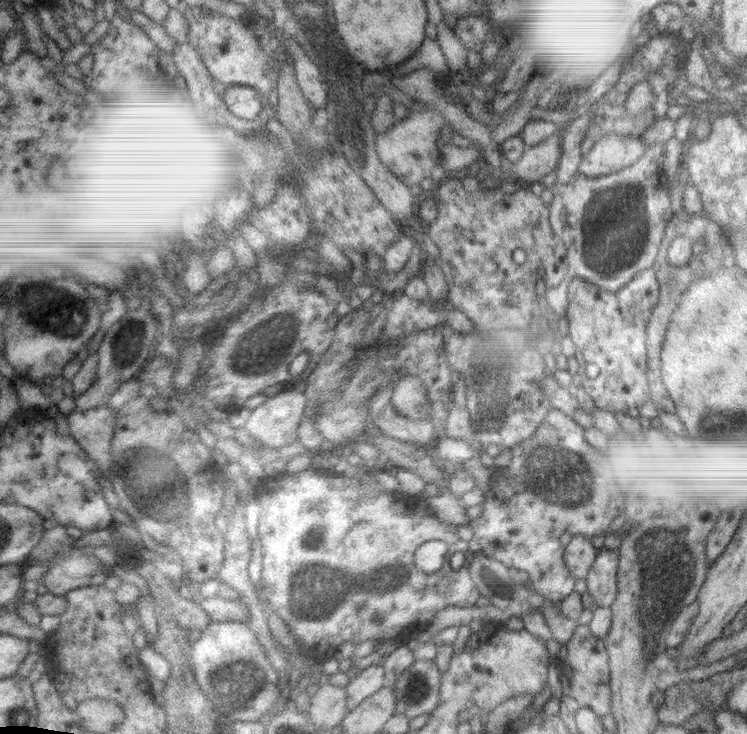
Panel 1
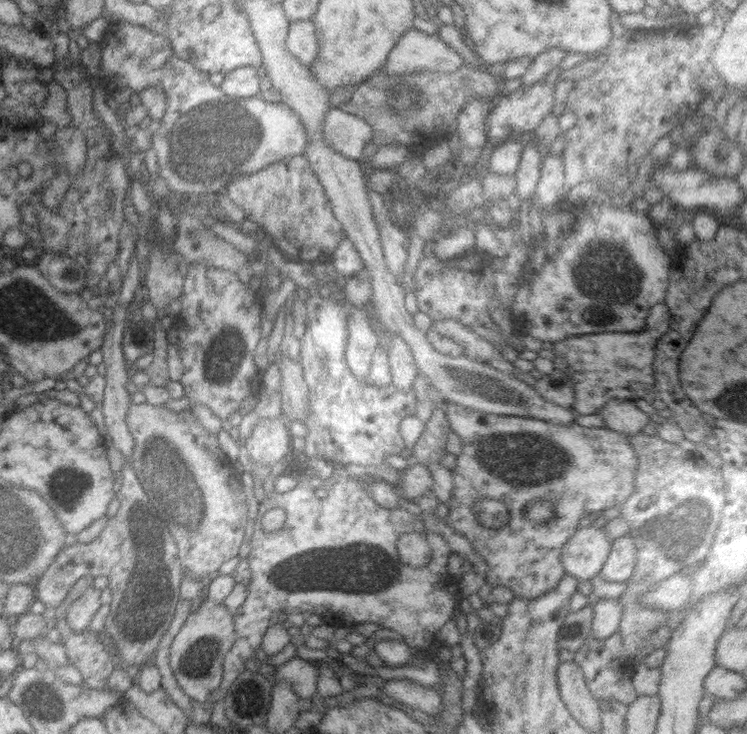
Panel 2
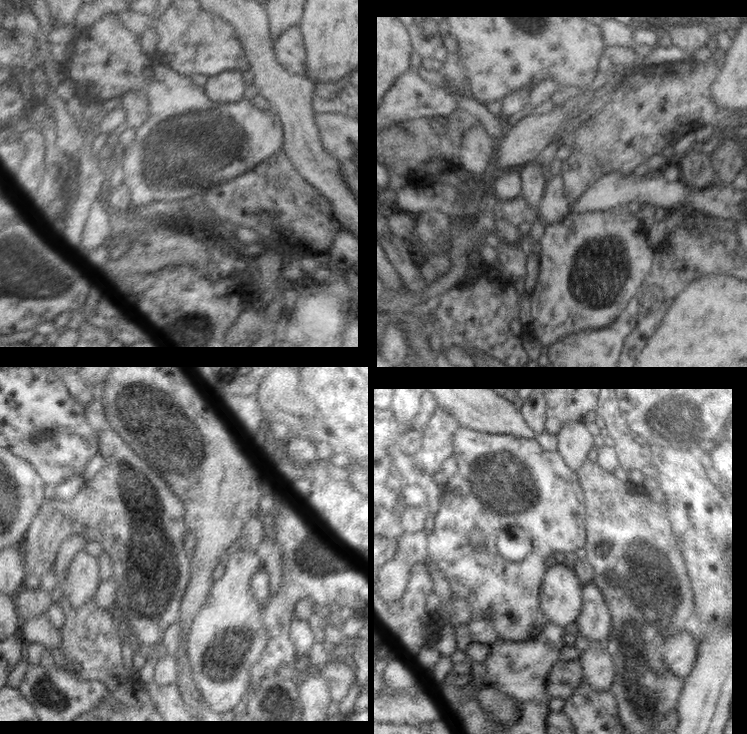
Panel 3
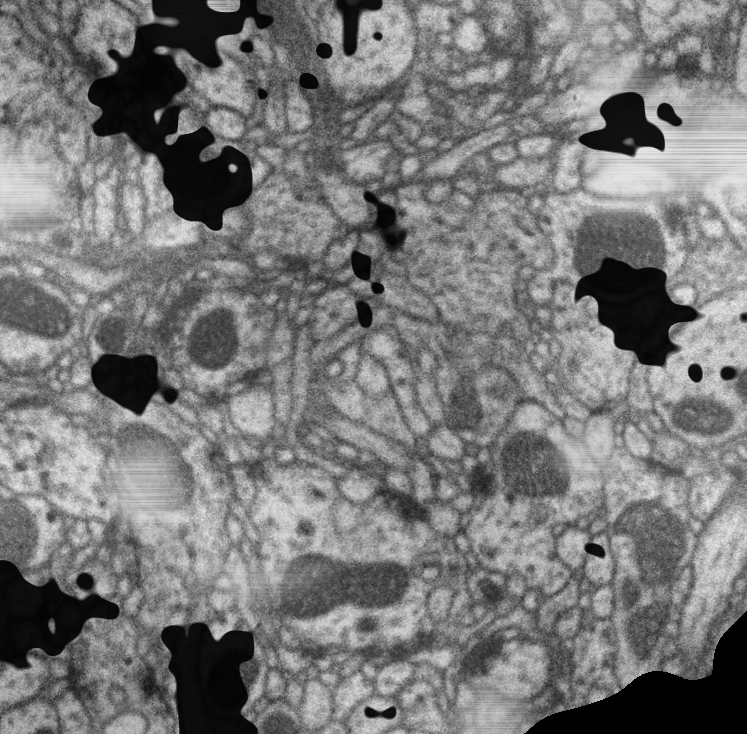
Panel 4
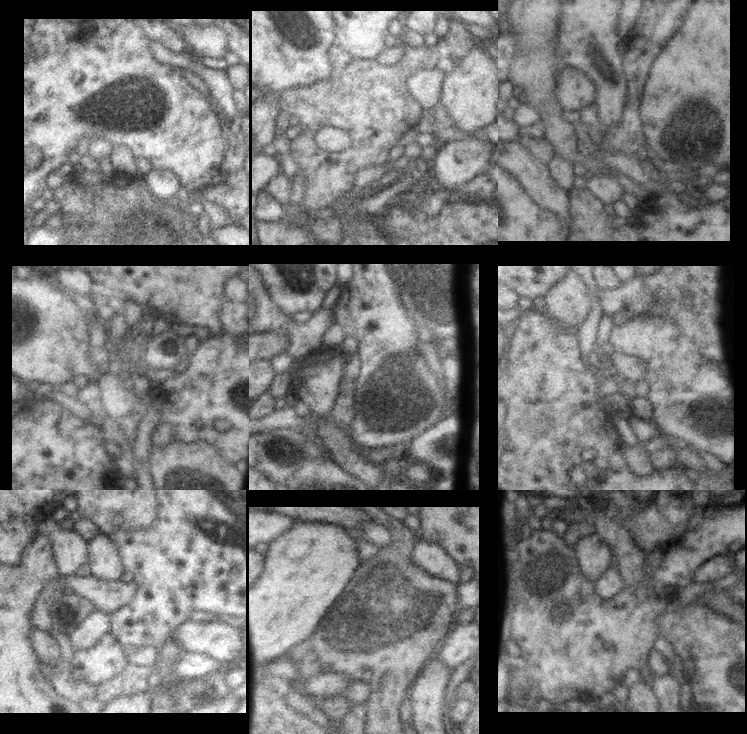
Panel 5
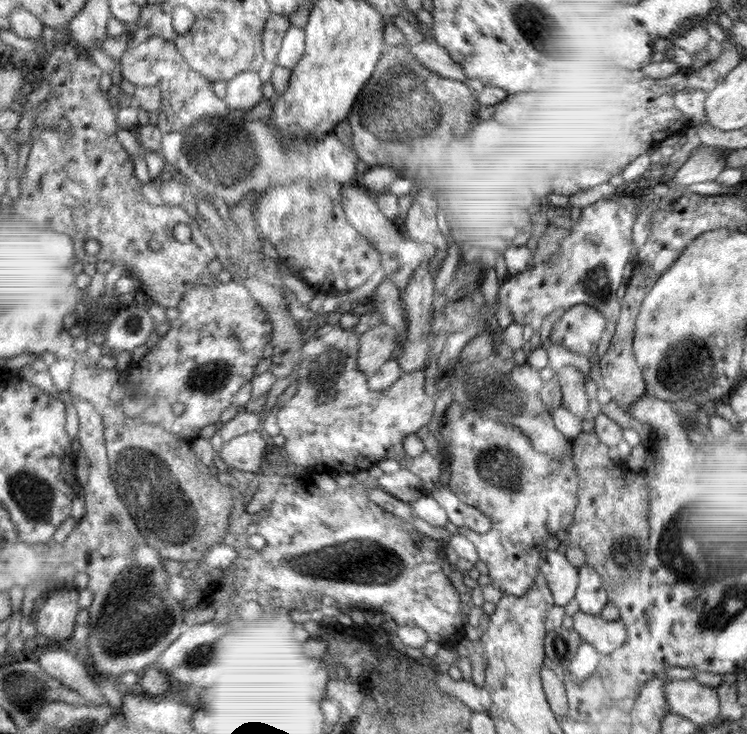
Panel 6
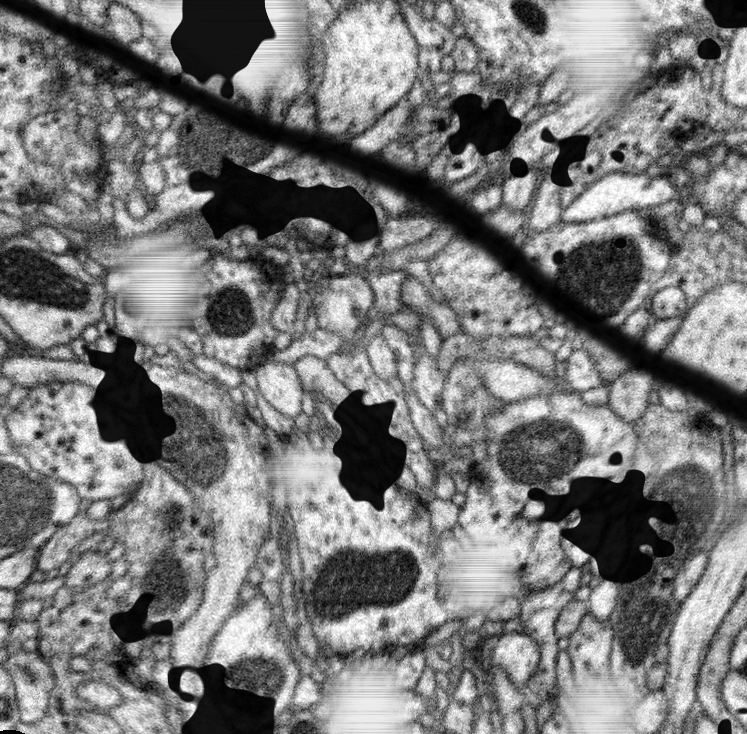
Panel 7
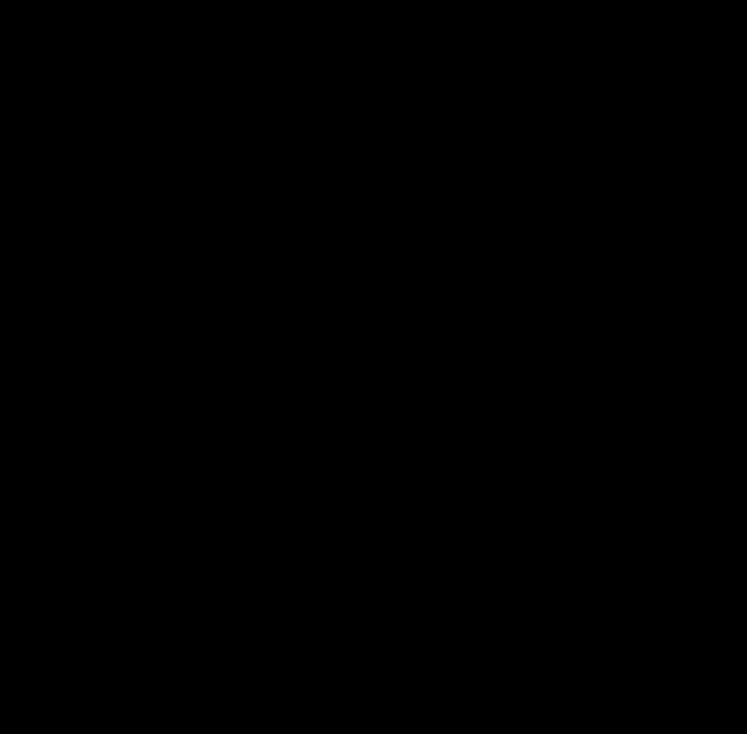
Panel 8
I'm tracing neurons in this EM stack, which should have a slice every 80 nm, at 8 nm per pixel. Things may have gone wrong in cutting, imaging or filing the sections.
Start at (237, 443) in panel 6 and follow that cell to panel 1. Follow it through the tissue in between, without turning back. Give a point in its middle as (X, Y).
(274, 419)

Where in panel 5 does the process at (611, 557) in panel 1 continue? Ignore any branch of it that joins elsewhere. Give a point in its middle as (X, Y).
(105, 563)

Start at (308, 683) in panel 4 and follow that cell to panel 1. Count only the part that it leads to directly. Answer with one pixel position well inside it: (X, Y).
(328, 707)

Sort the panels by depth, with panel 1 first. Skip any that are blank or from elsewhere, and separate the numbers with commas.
1, 4, 7, 3, 2, 6, 5

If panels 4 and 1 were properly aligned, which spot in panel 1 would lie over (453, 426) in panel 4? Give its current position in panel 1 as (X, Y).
(473, 432)

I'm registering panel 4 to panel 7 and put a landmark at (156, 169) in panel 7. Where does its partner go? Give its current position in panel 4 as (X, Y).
(137, 191)

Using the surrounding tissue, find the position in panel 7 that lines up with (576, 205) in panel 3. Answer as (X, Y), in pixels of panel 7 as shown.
(568, 216)

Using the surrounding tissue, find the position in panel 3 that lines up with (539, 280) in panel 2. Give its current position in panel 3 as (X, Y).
(546, 290)

